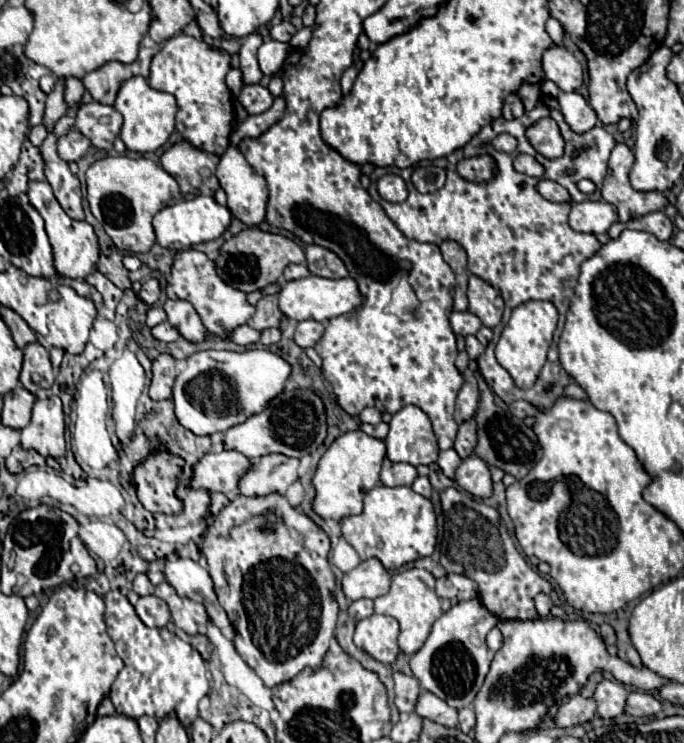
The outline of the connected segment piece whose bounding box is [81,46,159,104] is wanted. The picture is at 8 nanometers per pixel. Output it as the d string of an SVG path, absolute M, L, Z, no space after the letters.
M159 46L155 48L139 48L139 56L135 62L131 64L123 64L123 62L107 62L103 66L99 66L93 72L87 72L83 76L83 86L89 90L89 94L93 96L93 100L101 102L101 104L113 104L119 84L131 76L149 76L149 62L151 58L159 52Z

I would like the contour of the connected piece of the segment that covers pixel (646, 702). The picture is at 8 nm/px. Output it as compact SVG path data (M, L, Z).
M643 690L631 692L627 706L625 706L625 712L635 717L651 717L661 710L663 710L661 702L655 696L651 696L649 692L643 692Z

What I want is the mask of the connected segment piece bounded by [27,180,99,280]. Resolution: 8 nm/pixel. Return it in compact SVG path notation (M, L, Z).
M47 180L31 182L27 194L29 194L31 204L37 208L37 212L45 220L45 230L47 230L49 242L53 246L53 256L55 256L57 272L61 276L65 276L65 278L79 278L79 280L83 280L87 274L91 274L95 270L95 262L99 258L99 244L97 244L97 236L95 236L93 228L87 222L71 220L63 212L61 204L53 196L53 188L51 188L51 184L47 184Z

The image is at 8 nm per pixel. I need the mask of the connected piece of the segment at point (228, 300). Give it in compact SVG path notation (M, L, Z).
M199 250L175 252L175 260L171 266L171 278L167 282L165 292L169 298L179 298L179 300L191 302L195 306L195 310L199 312L205 328L219 338L227 338L237 326L247 324L249 318L255 314L255 306L251 306L247 302L247 294L241 290L235 290L231 284L223 282L215 270L215 262Z

